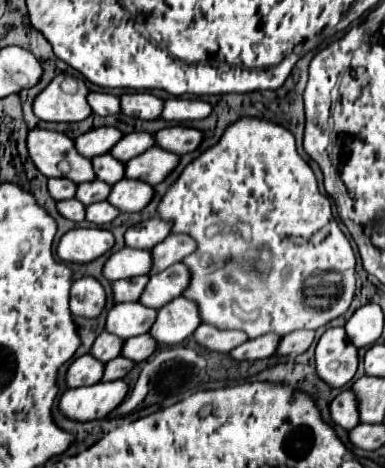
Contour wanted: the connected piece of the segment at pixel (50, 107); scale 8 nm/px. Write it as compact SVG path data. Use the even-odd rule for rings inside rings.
M55 76L49 86L37 94L33 100L33 112L37 118L45 122L79 122L85 120L91 114L91 108L87 104L87 86L85 82L79 82L79 90L75 94L65 94L59 88L59 82L63 76Z

